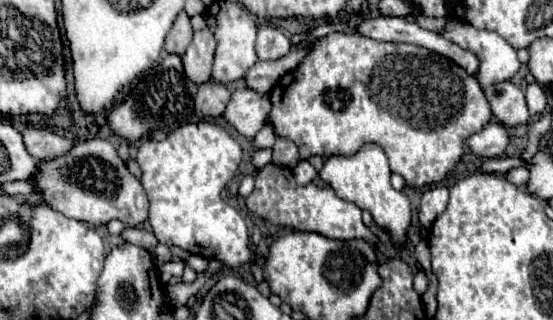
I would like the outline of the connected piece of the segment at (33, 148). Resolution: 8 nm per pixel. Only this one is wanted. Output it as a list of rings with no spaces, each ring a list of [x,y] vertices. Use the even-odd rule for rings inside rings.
[[[22,127],[24,145],[28,147],[28,153],[36,159],[52,159],[58,155],[66,155],[66,151],[72,149],[76,141],[64,139],[44,127]]]

